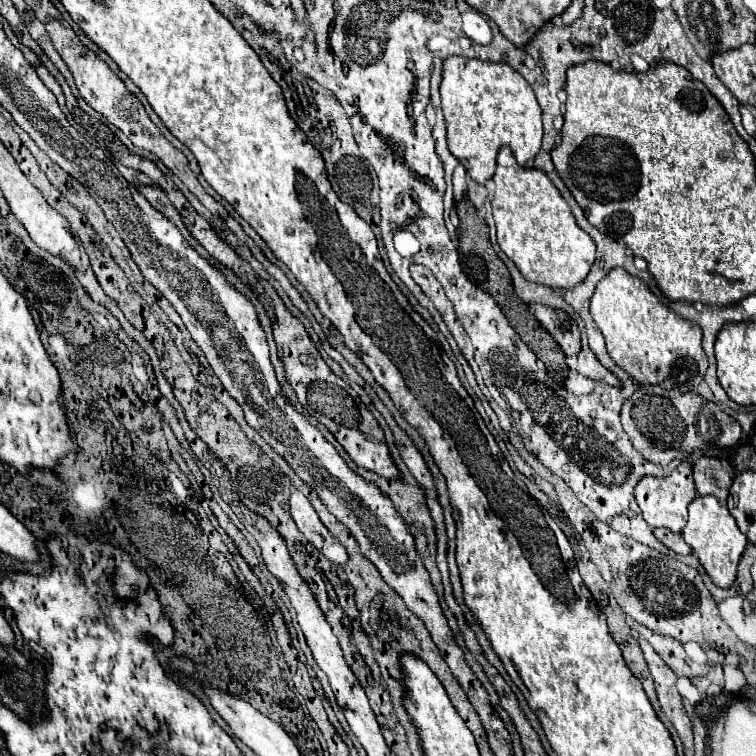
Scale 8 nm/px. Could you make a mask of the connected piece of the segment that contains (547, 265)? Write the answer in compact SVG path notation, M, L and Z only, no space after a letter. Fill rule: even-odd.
M502 147L498 151L494 183L496 191L492 209L498 229L498 245L514 261L522 277L552 289L572 289L582 283L596 259L596 247L590 235L576 225L568 203L552 181L538 169L520 167L514 161L510 147Z

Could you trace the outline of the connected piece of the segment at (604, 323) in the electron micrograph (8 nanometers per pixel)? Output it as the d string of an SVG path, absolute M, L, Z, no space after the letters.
M622 267L612 269L598 285L590 301L590 315L606 339L606 349L614 363L622 367L638 385L660 385L666 391L678 389L680 393L696 391L708 369L706 355L702 351L702 335L696 323L680 319L670 311L638 277L632 277Z

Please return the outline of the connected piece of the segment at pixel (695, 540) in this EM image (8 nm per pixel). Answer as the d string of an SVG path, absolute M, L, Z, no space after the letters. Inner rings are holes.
M710 495L696 497L688 505L688 523L682 531L682 537L692 547L694 555L700 559L700 565L704 567L704 571L708 573L708 577L712 579L714 585L726 589L734 583L736 567L738 567L738 561L740 561L742 551L746 549L748 541L738 531L734 517L728 513L728 509L724 505L718 503L716 497L710 497Z

